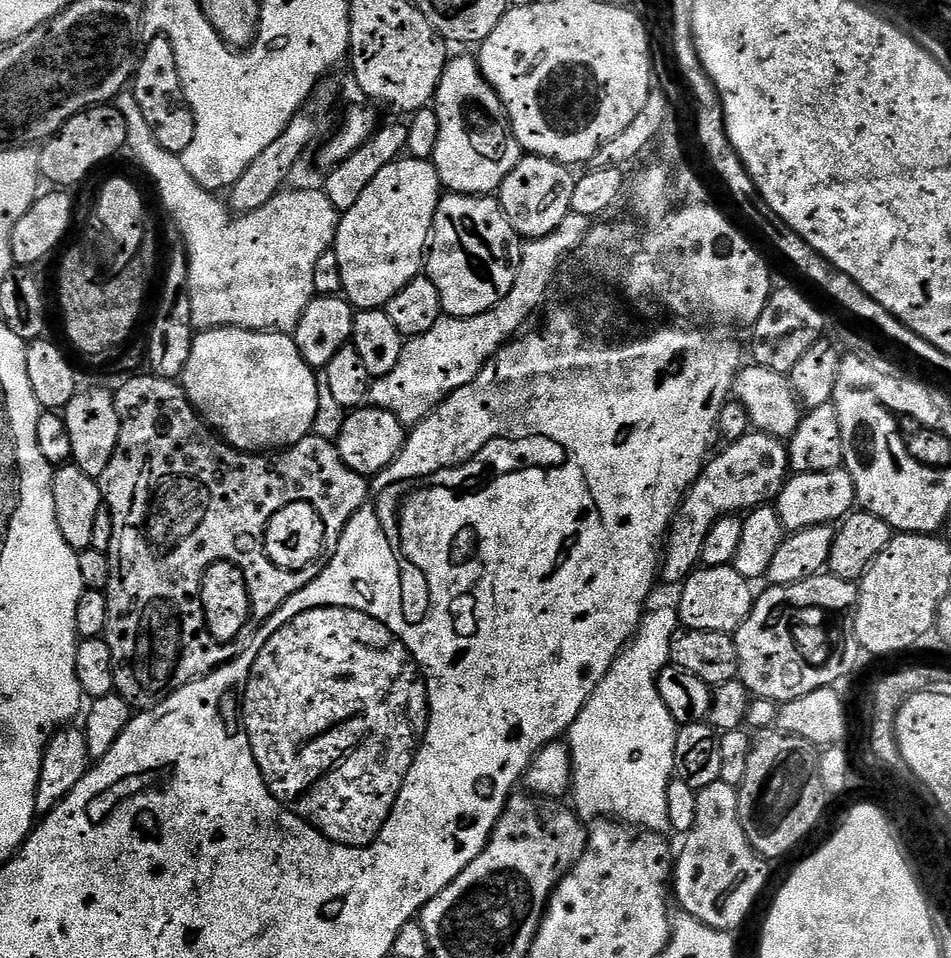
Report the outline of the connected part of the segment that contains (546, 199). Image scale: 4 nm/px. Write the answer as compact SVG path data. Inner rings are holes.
M531 154L521 155L518 166L514 166L514 170L510 170L510 174L502 182L498 193L498 199L506 218L514 226L514 230L521 238L528 239L529 236L530 239L537 240L537 242L543 241L545 238L551 237L556 229L567 221L564 219L570 216L572 212L574 186L577 181L577 177L572 176L572 172L573 169L569 165L561 164L558 160Z

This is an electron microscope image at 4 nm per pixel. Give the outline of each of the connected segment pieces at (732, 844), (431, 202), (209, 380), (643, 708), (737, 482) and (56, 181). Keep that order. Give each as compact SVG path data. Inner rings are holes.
M721 780L696 792L697 810L694 814L693 828L683 837L684 849L679 849L674 864L674 900L681 904L687 915L698 918L711 928L732 932L752 912L756 899L768 884L768 868L763 856L759 856L746 838L740 821L740 793L737 788Z
M401 158L390 162L374 177L374 182L358 198L355 206L340 217L334 250L338 254L338 267L342 269L343 295L353 309L384 308L398 290L421 275L426 264L426 249L432 235L436 207L442 195L438 170L431 160Z
M209 328L200 330L192 337L192 349L190 350L190 362L186 362L186 370L182 377L184 393L188 395L188 401L193 408L200 413L205 424L217 433L225 444L238 449L240 452L253 454L275 454L286 448L293 448L302 438L306 438L313 431L312 423L318 412L318 386L316 385L316 372L302 358L295 339L283 332L265 332L250 328Z
M675 607L656 608L653 612L651 609L641 620L628 647L616 657L606 678L598 682L594 694L590 694L586 706L568 729L566 743L572 754L570 800L581 817L615 818L629 826L657 834L669 827L667 786L674 779L674 746L678 725L670 710L666 710L666 702L662 702L656 683L660 671L669 667L670 642L680 627L680 613Z
M749 431L747 436L734 442L734 446L717 453L705 463L699 478L684 495L672 525L668 527L662 549L663 583L665 580L668 584L679 585L696 571L700 564L702 542L706 542L706 534L710 534L720 519L771 505L790 479L787 443L765 432Z
M115 106L88 108L70 118L56 134L43 141L39 149L40 175L49 185L71 189L71 184L80 184L99 164L104 164L119 148L128 142L126 122Z

